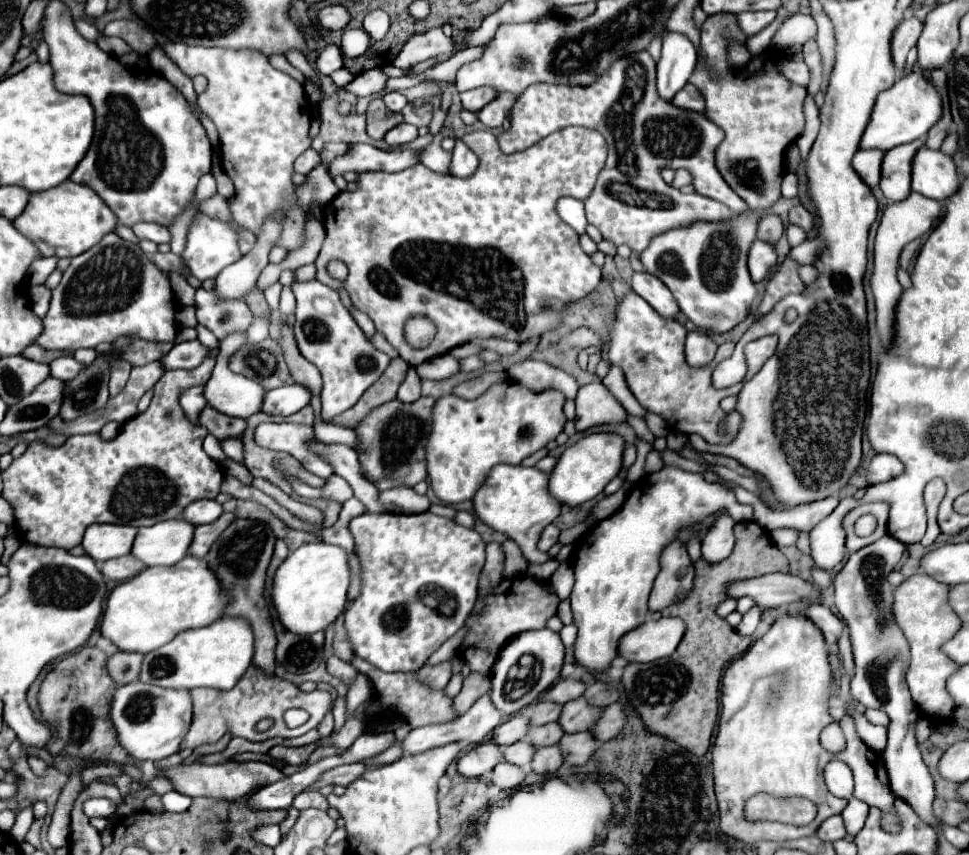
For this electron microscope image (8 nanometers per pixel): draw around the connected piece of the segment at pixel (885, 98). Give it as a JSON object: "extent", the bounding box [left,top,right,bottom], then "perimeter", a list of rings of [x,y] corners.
{"extent":[861,71,943,149],"perimeter":[[[919,71],[903,75],[891,89],[883,91],[877,97],[871,121],[865,129],[861,149],[893,149],[903,143],[911,143],[915,139],[921,139],[927,135],[927,131],[941,119],[943,115],[943,103],[935,89],[935,85]]]}

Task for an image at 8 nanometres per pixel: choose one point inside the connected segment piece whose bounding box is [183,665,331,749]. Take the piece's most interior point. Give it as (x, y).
(257, 696)

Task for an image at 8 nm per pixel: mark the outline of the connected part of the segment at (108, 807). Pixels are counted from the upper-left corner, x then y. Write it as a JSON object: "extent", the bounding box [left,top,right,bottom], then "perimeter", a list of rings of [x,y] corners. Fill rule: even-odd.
{"extent":[87,799,119,817],"perimeter":[[[89,799],[87,801],[87,817],[111,817],[119,805],[107,799]]]}

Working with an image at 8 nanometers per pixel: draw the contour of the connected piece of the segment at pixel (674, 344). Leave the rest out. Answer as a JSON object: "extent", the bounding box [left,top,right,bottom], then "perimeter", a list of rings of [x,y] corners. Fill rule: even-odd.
{"extent":[609,293,743,443],"perimeter":[[[637,293],[625,295],[625,299],[615,309],[615,319],[611,327],[611,347],[609,347],[609,363],[623,369],[627,385],[635,399],[647,409],[661,415],[671,427],[681,433],[697,433],[709,443],[730,443],[736,437],[742,423],[742,417],[734,411],[725,413],[719,407],[719,401],[727,395],[735,395],[741,391],[743,383],[733,385],[729,389],[711,387],[711,373],[719,361],[731,355],[731,343],[723,343],[717,349],[711,365],[705,369],[695,369],[685,361],[685,327],[675,319],[661,317],[645,299]],[[722,425],[726,429],[722,431]]]}

